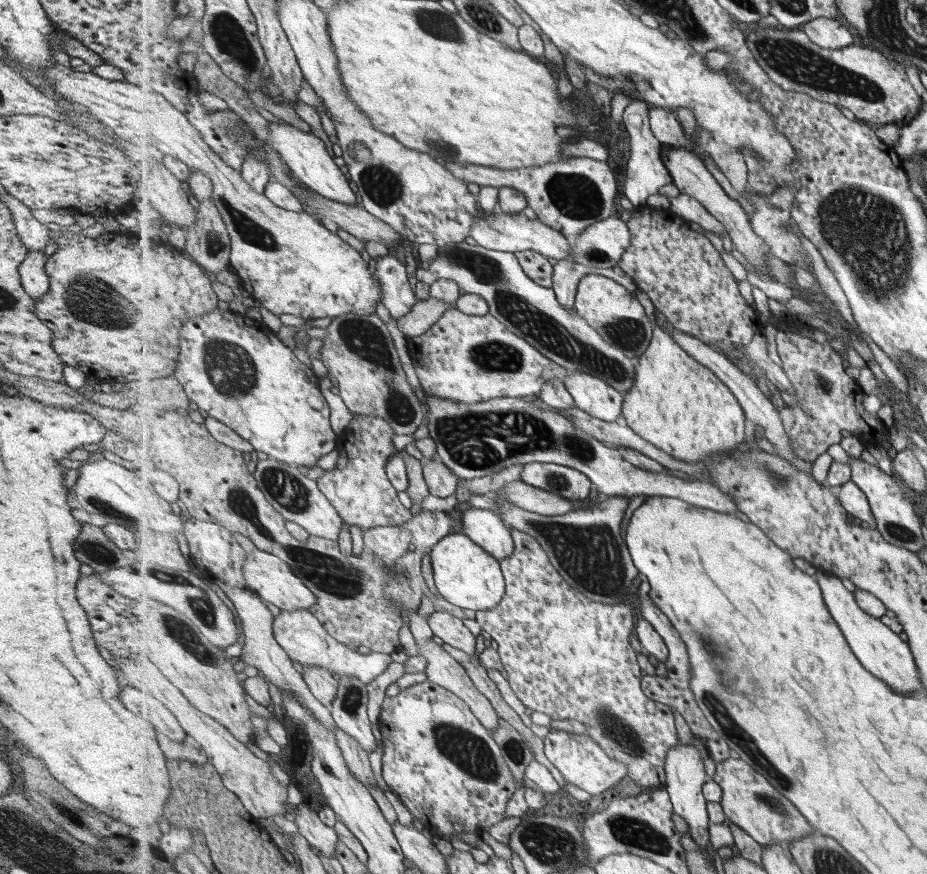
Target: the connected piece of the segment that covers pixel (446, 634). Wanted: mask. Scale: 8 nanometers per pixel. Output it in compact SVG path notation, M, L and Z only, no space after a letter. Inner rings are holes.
M435 610L428 616L428 624L436 634L436 639L463 652L477 654L477 636L463 624L463 619L447 611Z

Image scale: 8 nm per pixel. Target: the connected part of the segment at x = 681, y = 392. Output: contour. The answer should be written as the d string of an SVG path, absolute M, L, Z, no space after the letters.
M656 325L649 349L636 360L638 362L638 366L636 366L638 376L636 376L635 386L629 392L625 392L622 416L623 422L628 424L639 436L642 436L645 440L651 441L651 444L658 446L661 450L668 452L671 456L679 460L700 464L701 462L706 462L706 460L712 460L714 454L730 454L732 450L737 450L740 446L746 444L746 425L748 421L746 412L742 404L738 401L738 398L710 368L707 368L707 365L701 364L698 360L695 360L695 357L691 356L690 353L683 349L666 330Z

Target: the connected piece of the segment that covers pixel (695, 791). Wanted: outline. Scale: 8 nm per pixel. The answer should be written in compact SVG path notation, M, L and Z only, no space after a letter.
M679 744L675 748L671 748L666 759L666 786L672 803L674 804L674 812L683 818L689 826L689 835L691 835L708 857L709 843L709 825L711 824L710 812L708 811L708 803L704 786L709 781L707 770L705 770L705 762L703 756L699 752L699 748L695 744Z

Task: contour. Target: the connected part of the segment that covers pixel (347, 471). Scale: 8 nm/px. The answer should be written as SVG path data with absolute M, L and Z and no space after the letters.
M354 414L348 428L341 434L338 448L342 454L338 465L333 470L317 470L314 474L319 490L333 503L342 519L350 525L356 525L364 532L367 529L386 526L402 526L413 518L411 510L405 508L399 500L398 490L389 480L386 466L391 455L397 453L393 446L393 434L395 429L380 416L369 416L368 414Z

